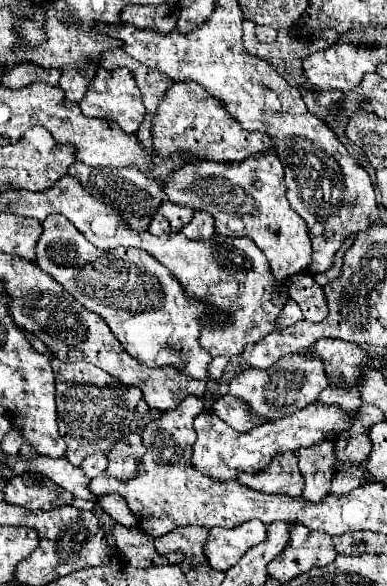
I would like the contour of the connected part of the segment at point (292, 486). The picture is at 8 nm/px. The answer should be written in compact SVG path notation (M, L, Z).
M286 453L286 457L276 457L276 461L272 461L272 465L264 469L264 473L244 475L240 477L240 483L262 493L278 493L288 497L298 497L304 489L304 477L294 453Z

